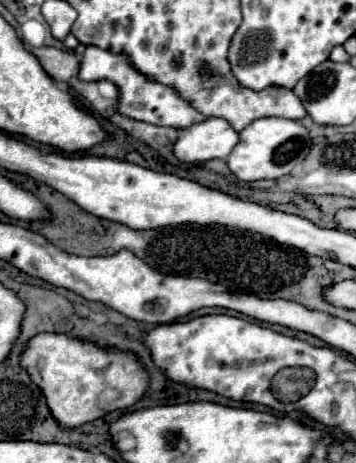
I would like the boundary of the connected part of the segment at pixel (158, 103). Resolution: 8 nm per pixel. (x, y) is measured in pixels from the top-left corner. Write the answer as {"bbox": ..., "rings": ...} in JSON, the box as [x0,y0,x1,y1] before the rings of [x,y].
{"bbox":[79,46,207,128],"rings":[[[87,46],[81,62],[81,72],[79,78],[85,82],[93,80],[111,80],[117,84],[121,96],[119,96],[119,112],[141,122],[157,124],[157,126],[173,126],[173,128],[189,128],[193,122],[203,122],[207,116],[203,116],[199,110],[195,110],[187,100],[183,100],[177,90],[171,86],[161,86],[161,82],[153,82],[151,78],[145,78],[125,54],[113,54],[109,50],[97,48],[97,46]]]}

